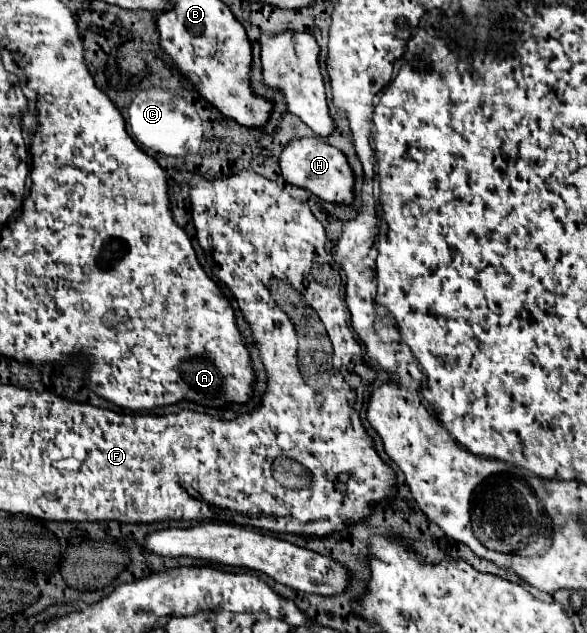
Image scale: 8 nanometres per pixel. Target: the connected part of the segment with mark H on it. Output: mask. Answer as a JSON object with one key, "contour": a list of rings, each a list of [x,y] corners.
{"contour":[[[315,137],[291,139],[279,157],[279,165],[281,165],[281,175],[285,181],[311,191],[323,201],[329,201],[329,203],[351,203],[353,201],[353,195],[351,195],[353,173],[351,173],[351,167],[345,155],[321,139],[315,139]]]}

